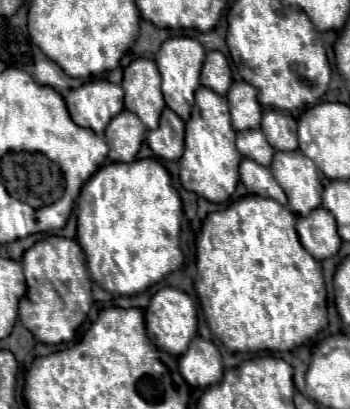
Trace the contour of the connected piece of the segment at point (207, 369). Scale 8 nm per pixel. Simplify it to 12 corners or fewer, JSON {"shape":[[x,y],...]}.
{"shape":[[197,336],[179,358],[193,388],[217,384],[223,362],[211,340]]}

